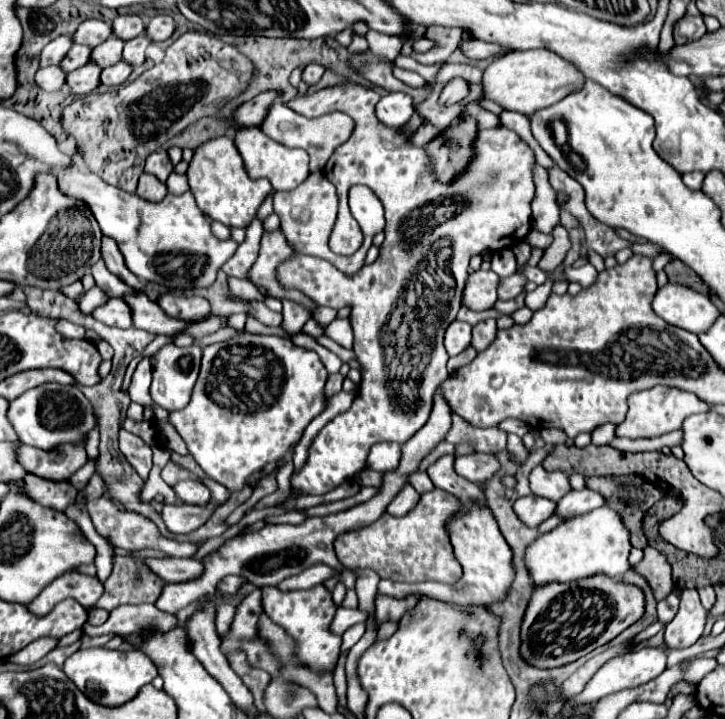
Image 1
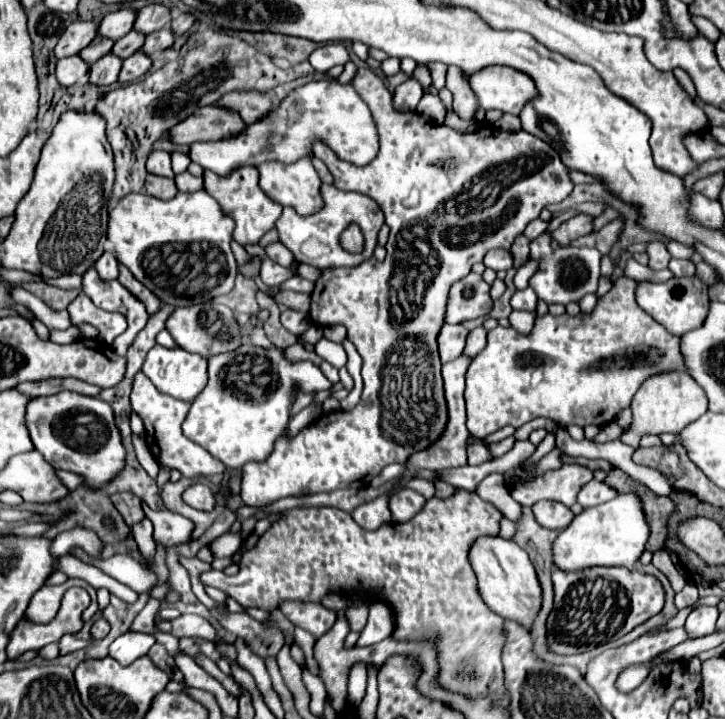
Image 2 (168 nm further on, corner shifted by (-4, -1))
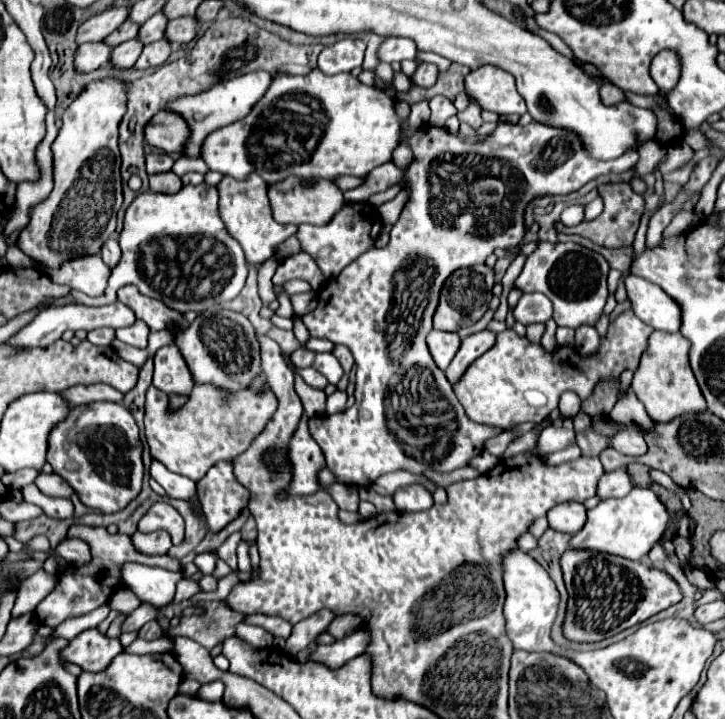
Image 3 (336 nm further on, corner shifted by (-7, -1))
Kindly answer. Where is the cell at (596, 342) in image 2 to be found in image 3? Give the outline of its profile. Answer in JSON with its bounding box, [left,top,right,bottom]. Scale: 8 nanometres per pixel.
[453,310,653,430]

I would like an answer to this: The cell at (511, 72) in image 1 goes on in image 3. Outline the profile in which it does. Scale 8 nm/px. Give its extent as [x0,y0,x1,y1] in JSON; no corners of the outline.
[465,66,525,114]

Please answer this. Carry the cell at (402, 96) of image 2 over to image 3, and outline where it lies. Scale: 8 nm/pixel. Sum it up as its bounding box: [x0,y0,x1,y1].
[413,64,439,86]

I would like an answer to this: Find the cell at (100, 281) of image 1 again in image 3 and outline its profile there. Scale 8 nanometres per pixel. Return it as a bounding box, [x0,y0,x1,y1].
[99,238,121,268]

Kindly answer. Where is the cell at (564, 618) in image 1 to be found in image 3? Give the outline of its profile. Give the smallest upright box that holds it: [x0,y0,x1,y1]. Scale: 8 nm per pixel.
[561,548,683,642]

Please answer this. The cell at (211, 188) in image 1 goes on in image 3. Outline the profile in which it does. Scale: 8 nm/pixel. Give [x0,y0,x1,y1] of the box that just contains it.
[217,174,297,264]

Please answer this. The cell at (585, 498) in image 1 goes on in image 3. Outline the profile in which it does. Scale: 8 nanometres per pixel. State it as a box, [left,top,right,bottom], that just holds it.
[599,468,633,500]

